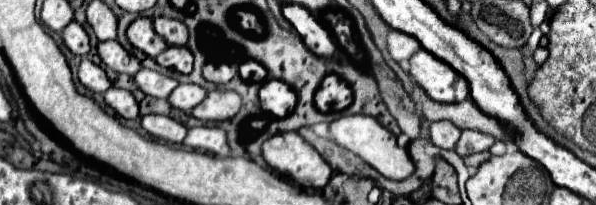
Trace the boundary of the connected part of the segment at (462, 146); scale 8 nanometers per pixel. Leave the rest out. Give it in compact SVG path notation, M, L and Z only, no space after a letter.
M462 131L462 137L458 141L458 147L456 147L456 153L466 157L466 155L472 155L472 153L478 153L478 151L488 151L492 145L494 145L494 137L490 135L484 135L480 131Z

